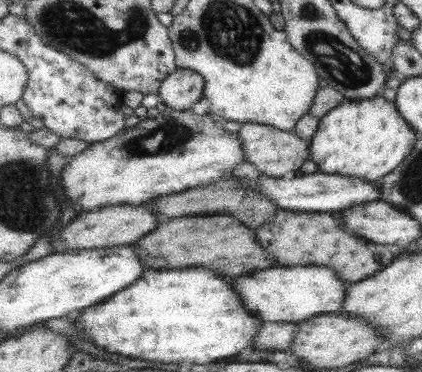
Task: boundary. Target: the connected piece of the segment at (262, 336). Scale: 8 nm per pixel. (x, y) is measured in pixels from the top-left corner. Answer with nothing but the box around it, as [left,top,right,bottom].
[254,323,297,352]

